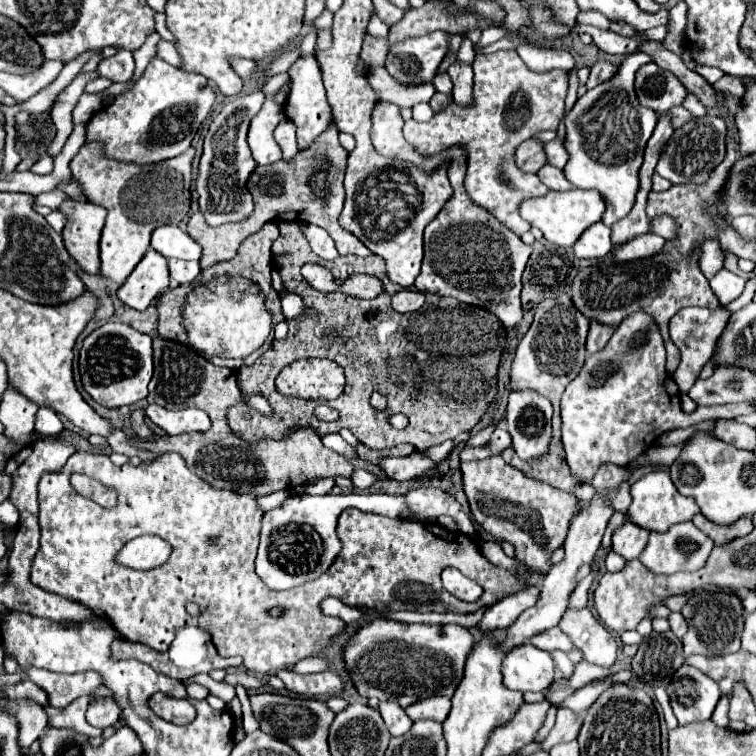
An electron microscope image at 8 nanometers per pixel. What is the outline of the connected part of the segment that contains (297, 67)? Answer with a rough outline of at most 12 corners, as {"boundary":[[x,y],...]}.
{"boundary":[[311,54],[289,68],[283,112],[299,150],[331,126],[319,64]]}

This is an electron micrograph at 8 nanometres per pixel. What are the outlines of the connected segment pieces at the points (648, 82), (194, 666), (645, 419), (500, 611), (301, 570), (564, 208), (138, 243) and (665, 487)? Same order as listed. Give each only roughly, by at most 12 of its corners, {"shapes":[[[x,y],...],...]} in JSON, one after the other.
{"shapes":[[[649,62],[637,70],[643,106],[665,114],[681,106],[685,86]],[[185,626],[171,652],[115,640],[113,660],[139,660],[181,682],[215,668],[237,668],[221,658],[205,630]],[[629,314],[561,396],[573,476],[753,406],[681,410],[651,314]],[[529,586],[489,606],[477,624],[483,634],[511,626],[539,598]],[[303,494],[263,516],[255,562],[273,590],[319,578],[355,506],[417,518],[387,494]],[[597,190],[549,192],[521,216],[555,246],[603,218]],[[87,142],[69,168],[109,210],[101,274],[123,284],[191,208],[193,156],[137,166]],[[653,470],[631,486],[627,516],[653,532],[699,514],[669,472]]]}

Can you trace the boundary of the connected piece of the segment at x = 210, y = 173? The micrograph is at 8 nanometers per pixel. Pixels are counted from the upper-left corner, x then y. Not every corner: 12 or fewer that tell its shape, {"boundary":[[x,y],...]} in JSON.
{"boundary":[[263,92],[223,106],[197,178],[209,226],[253,212],[247,130]]}

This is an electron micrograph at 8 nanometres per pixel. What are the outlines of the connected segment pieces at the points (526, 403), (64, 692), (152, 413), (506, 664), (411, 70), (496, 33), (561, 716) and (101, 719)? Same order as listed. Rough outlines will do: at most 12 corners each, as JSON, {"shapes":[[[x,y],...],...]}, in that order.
{"shapes":[[[513,390],[505,412],[519,458],[545,454],[551,402]],[[41,668],[25,674],[49,694],[55,708],[101,686],[95,672],[57,674]],[[149,404],[145,414],[169,436],[209,430],[197,408],[171,412]],[[525,644],[503,660],[503,684],[545,692],[555,682],[549,652]],[[431,32],[391,48],[385,68],[401,82],[425,82],[451,44]],[[487,28],[481,32],[477,46],[489,46],[505,38],[501,28]],[[565,706],[557,708],[557,722],[541,742],[549,752],[559,742],[575,740],[581,716]],[[113,698],[91,700],[85,718],[103,730],[121,718]]]}

